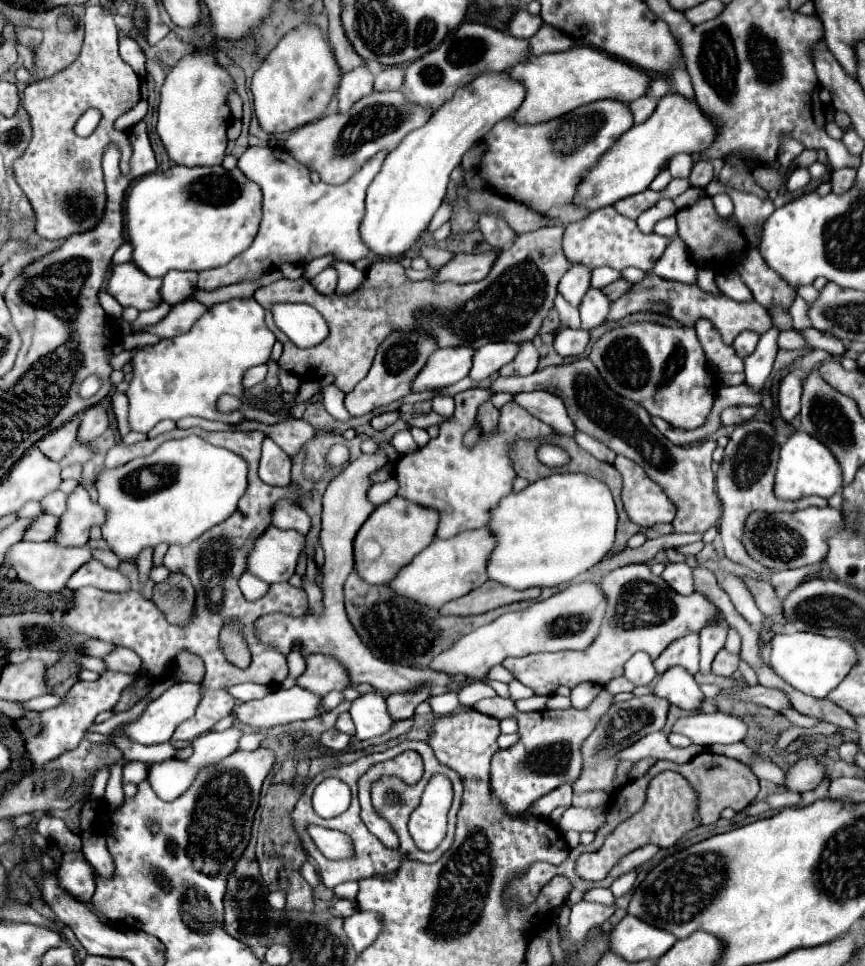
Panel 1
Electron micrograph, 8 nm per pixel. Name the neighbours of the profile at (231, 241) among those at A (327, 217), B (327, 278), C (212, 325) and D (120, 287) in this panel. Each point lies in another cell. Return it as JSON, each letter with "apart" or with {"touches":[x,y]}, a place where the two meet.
{"A":{"touches":[258,226]},"B":"apart","C":"apart","D":{"touches":[143,271]}}

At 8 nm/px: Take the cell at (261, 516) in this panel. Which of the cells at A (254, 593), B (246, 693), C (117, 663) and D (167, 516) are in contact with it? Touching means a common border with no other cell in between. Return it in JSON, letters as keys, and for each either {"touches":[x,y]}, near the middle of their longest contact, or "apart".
{"A":{"touches":[243,593]},"B":{"touches":[241,683]},"C":{"touches":[133,652]},"D":{"touches":[215,446]}}

